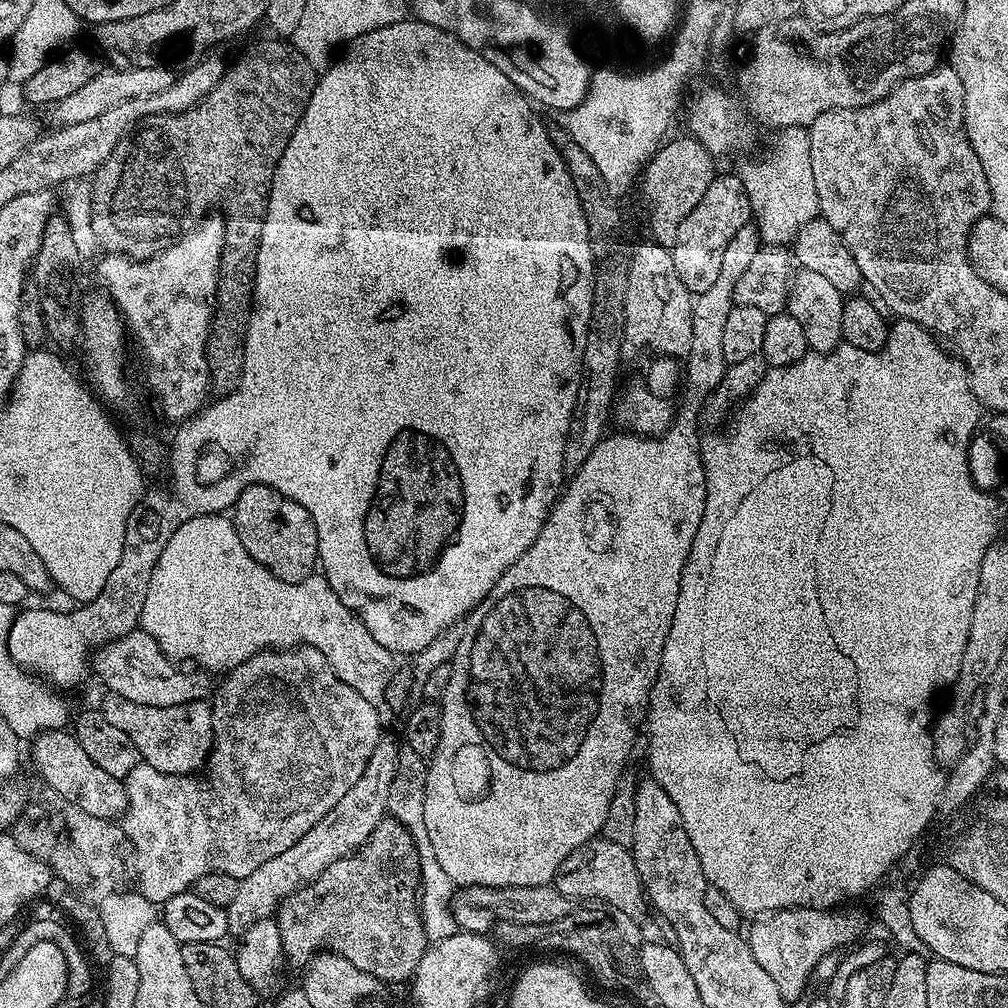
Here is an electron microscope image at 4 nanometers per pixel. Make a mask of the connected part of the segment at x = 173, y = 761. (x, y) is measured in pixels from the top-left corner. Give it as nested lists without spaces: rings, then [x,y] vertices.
[[[111,694],[104,698],[102,711],[106,722],[130,734],[134,746],[138,746],[143,763],[154,766],[154,770],[162,774],[179,776],[199,773],[207,765],[208,755],[212,753],[212,706],[207,699],[159,708],[139,705]]]

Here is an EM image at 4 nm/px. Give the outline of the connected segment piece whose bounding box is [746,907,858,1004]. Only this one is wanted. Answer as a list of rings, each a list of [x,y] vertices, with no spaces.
[[[784,908],[757,917],[746,939],[754,958],[778,984],[782,998],[789,1004],[800,999],[808,980],[815,975],[818,962],[838,952],[856,934],[858,928],[852,917],[842,910],[824,908]]]

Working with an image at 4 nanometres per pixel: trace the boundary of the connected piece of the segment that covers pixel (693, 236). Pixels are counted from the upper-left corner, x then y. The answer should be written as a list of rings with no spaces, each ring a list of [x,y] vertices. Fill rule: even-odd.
[[[717,174],[710,186],[706,186],[706,194],[702,194],[698,206],[682,218],[682,226],[678,226],[678,234],[670,245],[674,270],[678,270],[678,278],[682,278],[682,286],[686,286],[688,292],[695,294],[707,290],[717,280],[722,267],[722,253],[730,238],[750,222],[752,215],[750,198],[739,175]]]

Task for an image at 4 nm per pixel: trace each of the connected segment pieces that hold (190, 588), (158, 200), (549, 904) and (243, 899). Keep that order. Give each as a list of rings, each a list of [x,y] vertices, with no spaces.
[[[227,515],[199,516],[182,522],[182,526],[174,530],[152,572],[146,606],[142,606],[140,628],[153,636],[171,661],[193,660],[197,669],[208,674],[227,674],[259,652],[308,644],[322,653],[334,674],[338,674],[346,686],[354,686],[354,690],[374,706],[377,714],[392,713],[384,699],[386,685],[398,667],[394,653],[374,642],[374,634],[370,634],[359,616],[340,601],[339,594],[323,575],[313,574],[300,584],[287,584],[254,562]]]
[[[280,38],[271,39],[260,40],[257,44],[250,45],[245,50],[244,57],[241,60],[236,60],[233,64],[229,63],[223,80],[220,80],[218,86],[214,86],[214,90],[210,90],[210,94],[206,94],[206,98],[199,100],[192,108],[185,112],[179,112],[178,114],[148,116],[140,121],[137,127],[133,128],[132,131],[126,133],[120,139],[118,146],[114,146],[110,158],[106,158],[106,162],[102,162],[102,166],[94,173],[90,180],[94,238],[96,239],[97,245],[108,254],[119,253],[121,256],[130,257],[131,260],[145,260],[146,258],[150,258],[153,254],[154,246],[157,249],[166,248],[177,238],[183,236],[185,232],[191,230],[194,223],[192,208],[194,211],[200,212],[196,214],[204,214],[209,210],[218,210],[219,215],[224,217],[224,252],[220,256],[220,277],[216,283],[216,311],[212,314],[212,329],[208,332],[208,341],[206,342],[208,378],[211,391],[216,394],[233,392],[238,386],[240,375],[244,369],[244,334],[248,327],[249,315],[252,311],[252,286],[256,278],[258,246],[262,238],[262,226],[264,225],[264,215],[268,209],[268,195],[272,189],[274,170],[276,169],[276,163],[282,158],[282,150],[286,150],[286,142],[290,142],[290,138],[294,134],[294,130],[298,126],[298,122],[310,102],[310,94],[314,94],[318,79],[316,69],[310,66],[310,62],[306,62],[306,58],[302,58],[302,54],[292,43],[285,42]]]
[[[552,884],[505,888],[461,887],[452,897],[452,912],[459,931],[481,934],[491,933],[500,921],[522,923],[525,926],[556,924],[564,917],[569,917],[577,908],[577,901],[573,897],[562,895]]]
[[[381,738],[374,746],[374,754],[370,754],[370,762],[366,762],[366,770],[362,770],[362,778],[346,790],[346,795],[338,801],[338,806],[322,818],[290,850],[282,850],[270,862],[262,862],[254,874],[243,876],[239,880],[238,891],[234,893],[226,909],[228,914],[228,931],[232,934],[243,934],[247,928],[254,926],[254,922],[269,919],[280,907],[280,902],[299,888],[303,888],[312,880],[318,879],[322,870],[342,858],[358,852],[362,845],[370,838],[379,824],[386,819],[388,812],[387,799],[390,795],[391,782],[398,770],[398,760],[401,745],[388,738]]]

